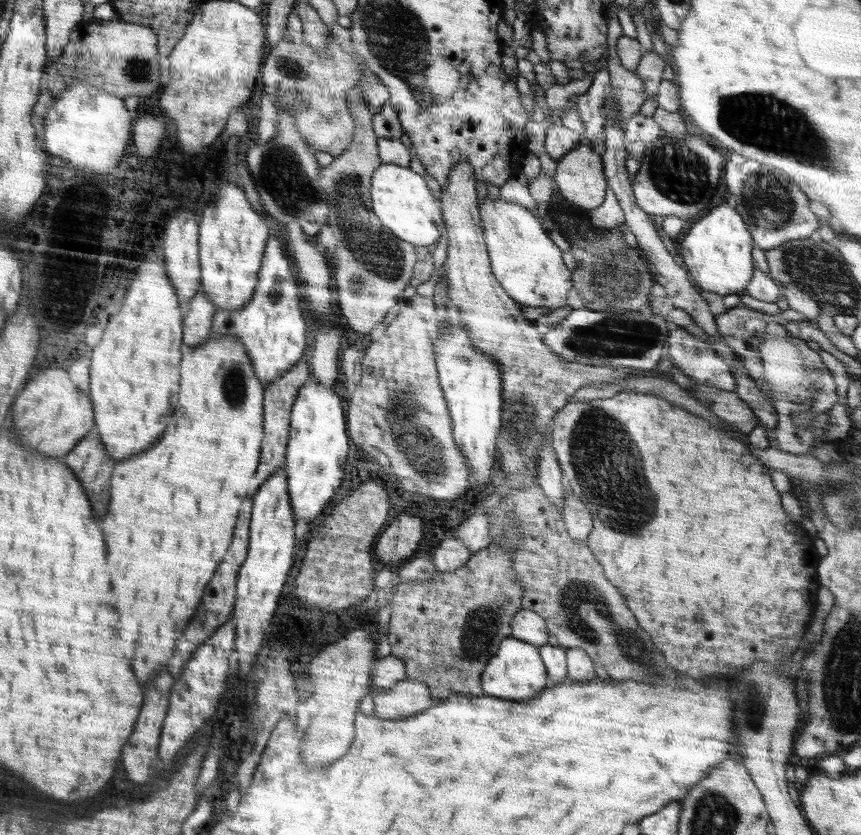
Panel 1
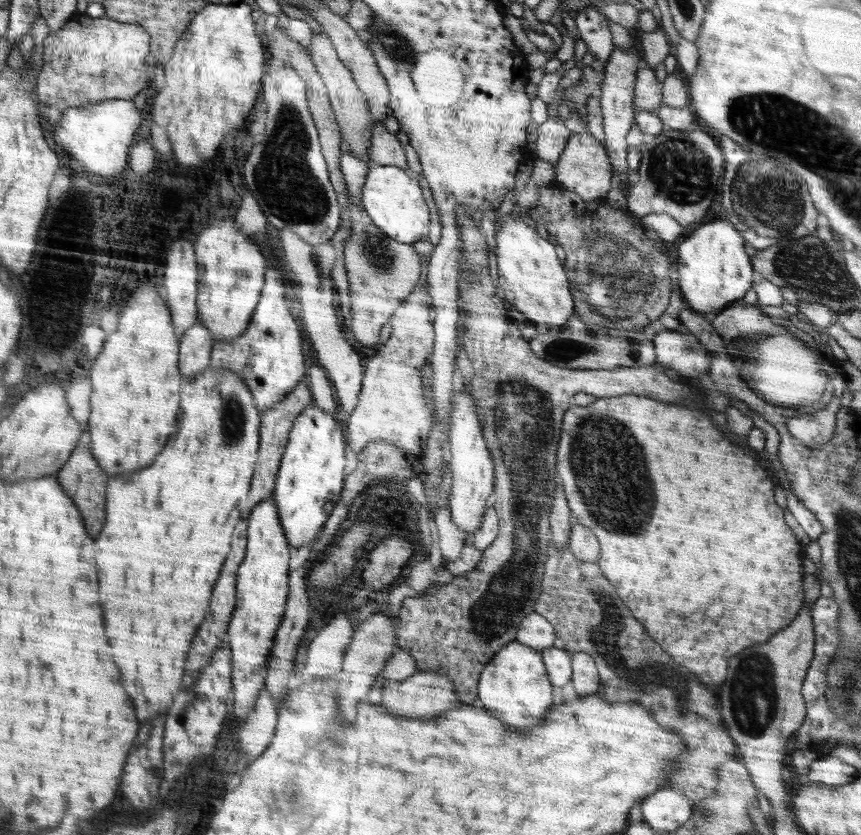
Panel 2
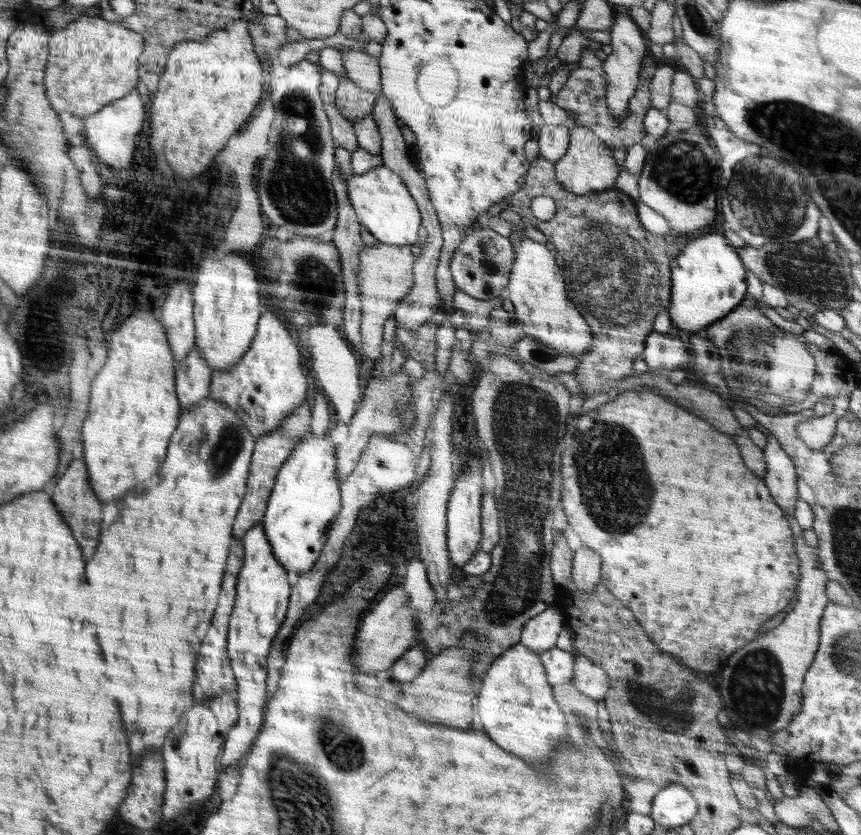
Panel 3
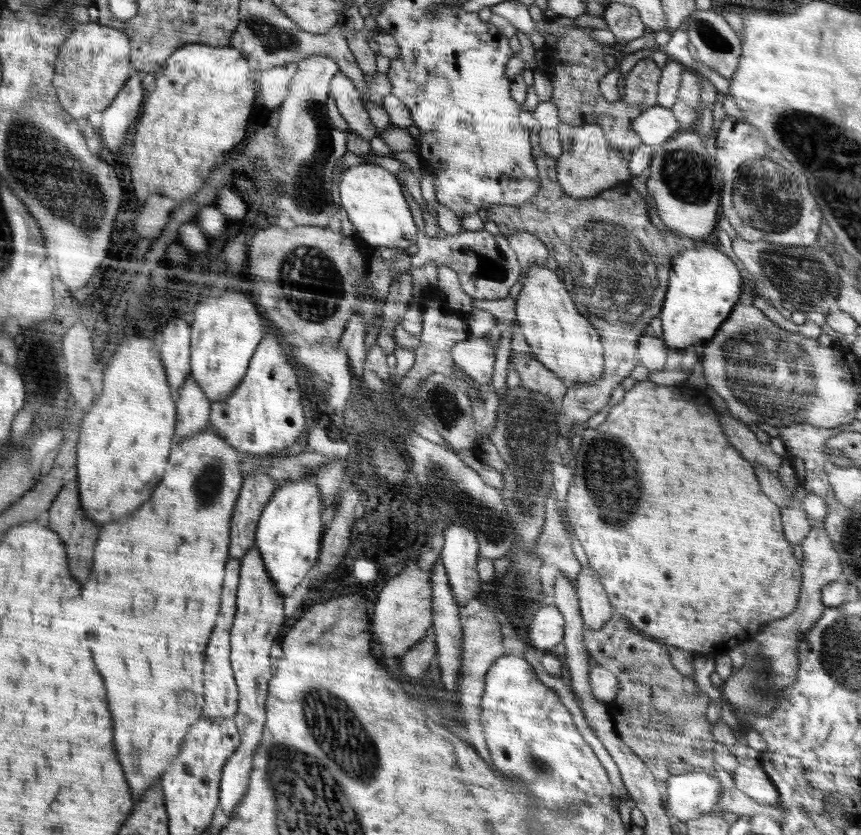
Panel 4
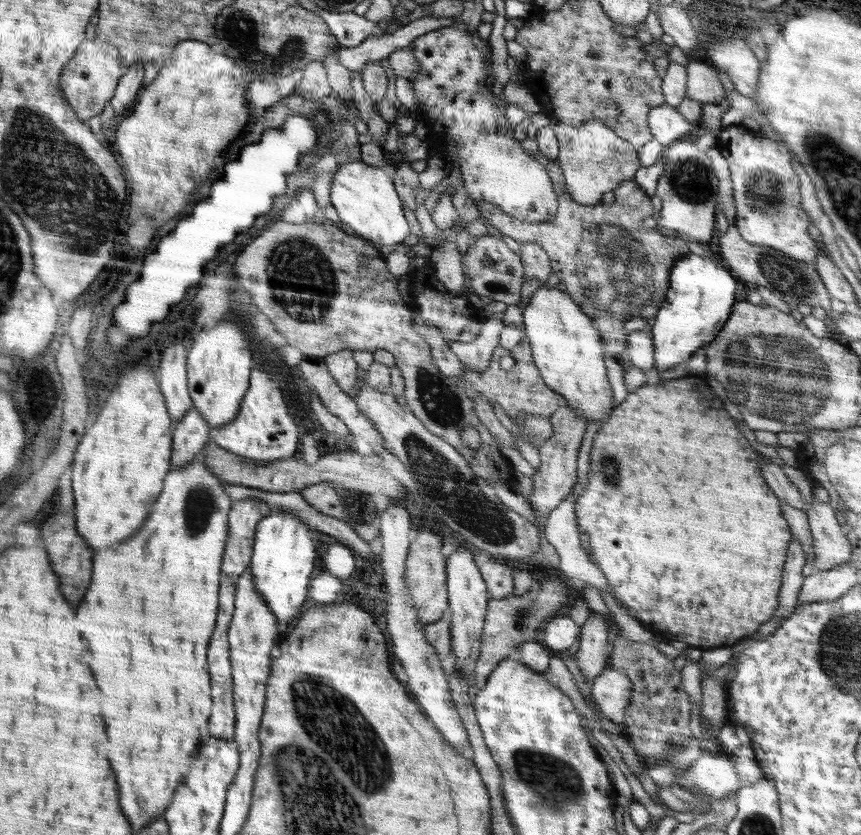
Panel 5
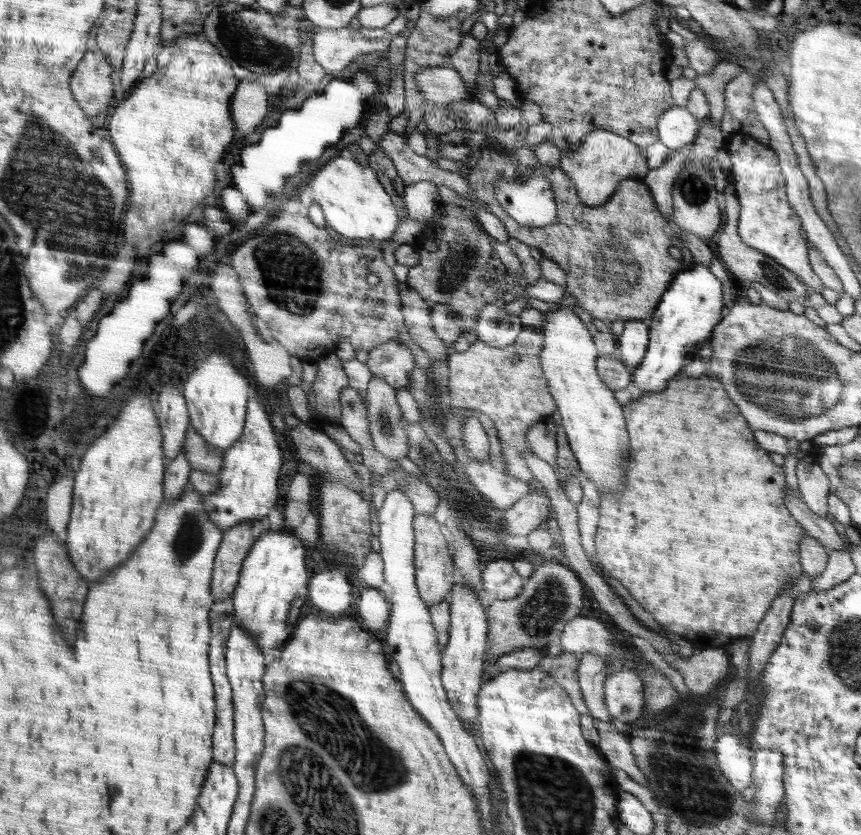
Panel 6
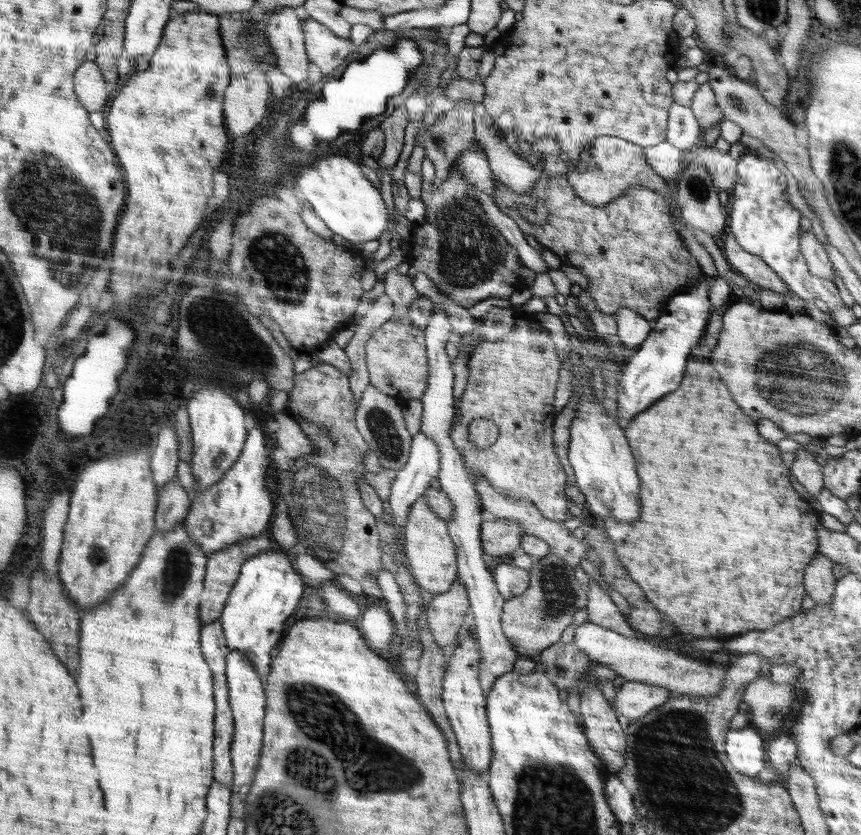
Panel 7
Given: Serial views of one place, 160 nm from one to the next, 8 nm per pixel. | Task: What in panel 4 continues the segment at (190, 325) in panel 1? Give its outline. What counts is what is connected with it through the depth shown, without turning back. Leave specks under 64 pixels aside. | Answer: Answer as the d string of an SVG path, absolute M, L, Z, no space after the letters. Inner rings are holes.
M189 373L184 386L177 394L178 420L176 435L178 438L190 438L203 432L211 422L212 403L206 398L205 391Z

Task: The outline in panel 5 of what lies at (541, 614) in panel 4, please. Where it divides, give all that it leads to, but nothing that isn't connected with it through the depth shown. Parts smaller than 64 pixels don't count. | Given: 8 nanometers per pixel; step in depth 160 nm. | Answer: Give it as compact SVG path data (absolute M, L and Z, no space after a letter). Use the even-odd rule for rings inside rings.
M557 615L546 622L540 641L550 651L569 649L581 638L581 628L563 615Z

